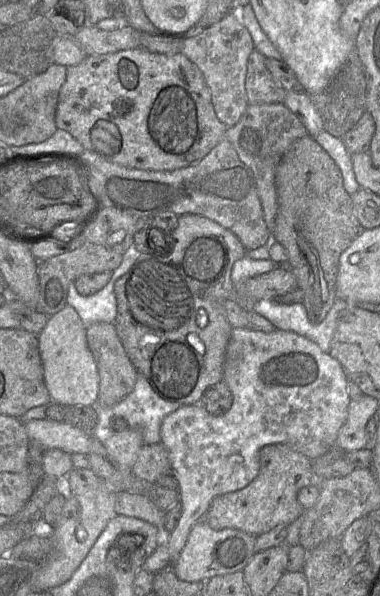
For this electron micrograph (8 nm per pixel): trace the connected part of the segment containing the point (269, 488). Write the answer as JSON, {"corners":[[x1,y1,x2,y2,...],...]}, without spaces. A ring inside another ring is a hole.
{"corners":[[270,444,260,449,260,470,256,478,243,489,220,495,213,499,201,521,214,530,237,529,253,536,266,533,276,527,287,527,303,514,298,501,301,488,314,483,312,460,287,444]]}

